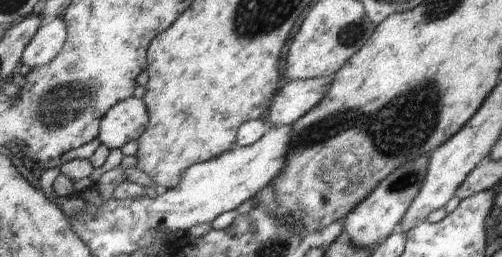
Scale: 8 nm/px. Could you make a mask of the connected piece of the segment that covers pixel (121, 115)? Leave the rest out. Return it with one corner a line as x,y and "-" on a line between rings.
131,97
113,105
103,117
99,140
109,149
138,141
149,126
149,109
143,98

